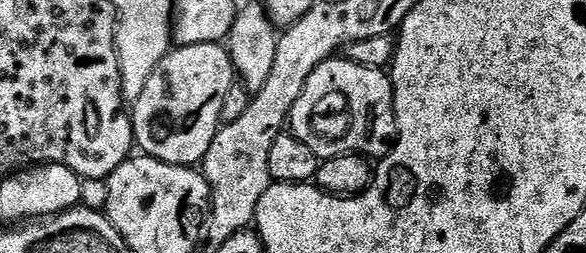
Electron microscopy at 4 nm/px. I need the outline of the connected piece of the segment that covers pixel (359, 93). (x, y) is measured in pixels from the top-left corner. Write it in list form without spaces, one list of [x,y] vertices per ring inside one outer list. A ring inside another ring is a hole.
[[[346,56],[326,58],[305,80],[305,88],[291,109],[289,130],[301,144],[309,144],[321,160],[339,160],[344,154],[381,160],[399,141],[390,73],[362,66]]]

